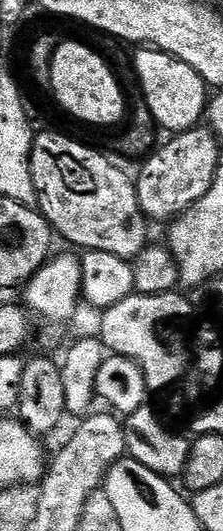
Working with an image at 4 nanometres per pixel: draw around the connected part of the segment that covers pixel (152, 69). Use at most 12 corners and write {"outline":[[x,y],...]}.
{"outline":[[166,51],[134,57],[158,128],[189,131],[207,111],[207,84]]}

